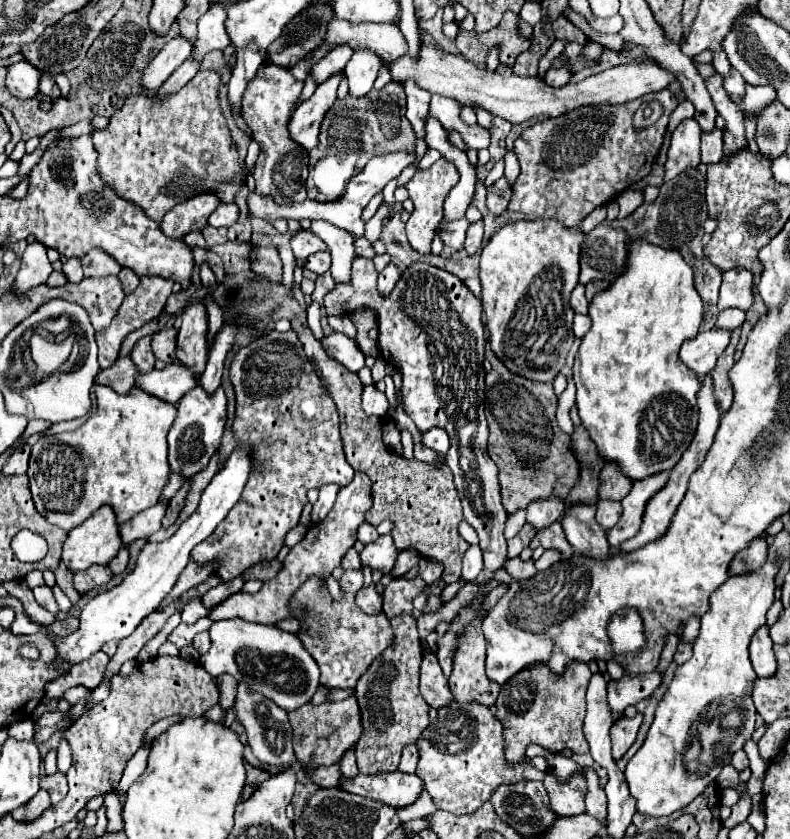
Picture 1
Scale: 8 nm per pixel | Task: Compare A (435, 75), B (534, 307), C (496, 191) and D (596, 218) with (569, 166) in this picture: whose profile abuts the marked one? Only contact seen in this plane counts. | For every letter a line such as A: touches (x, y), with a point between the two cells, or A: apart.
A: touches (594, 106)
B: touches (557, 220)
C: touches (510, 198)
D: touches (590, 212)

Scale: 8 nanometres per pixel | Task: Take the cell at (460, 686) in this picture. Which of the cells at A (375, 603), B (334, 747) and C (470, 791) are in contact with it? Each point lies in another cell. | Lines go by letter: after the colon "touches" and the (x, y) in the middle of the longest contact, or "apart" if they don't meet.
A: apart
B: apart
C: touches (473, 702)

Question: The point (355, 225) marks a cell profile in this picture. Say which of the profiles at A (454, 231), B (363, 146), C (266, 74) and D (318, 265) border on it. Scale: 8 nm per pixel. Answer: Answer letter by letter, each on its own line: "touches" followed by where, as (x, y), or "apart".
A: apart
B: touches (359, 173)
C: touches (275, 201)
D: apart

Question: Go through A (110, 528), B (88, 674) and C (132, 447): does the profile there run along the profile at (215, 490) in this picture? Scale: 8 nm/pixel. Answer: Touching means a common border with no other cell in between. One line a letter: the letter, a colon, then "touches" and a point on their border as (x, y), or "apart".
A: apart
B: touches (88, 658)
C: apart

